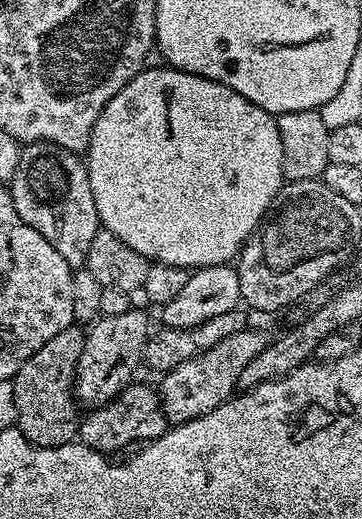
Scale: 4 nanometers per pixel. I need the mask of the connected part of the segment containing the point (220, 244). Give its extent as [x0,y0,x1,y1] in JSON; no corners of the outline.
[87,67,285,271]

